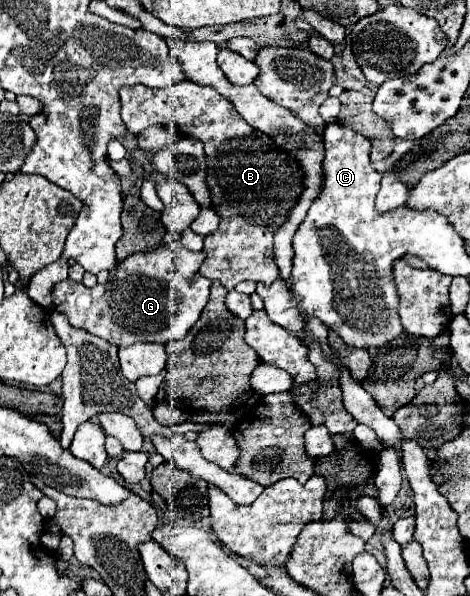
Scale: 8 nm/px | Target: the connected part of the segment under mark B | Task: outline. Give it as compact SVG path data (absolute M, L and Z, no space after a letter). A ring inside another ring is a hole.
M190 80L170 88L124 86L120 100L122 122L132 134L140 134L154 124L164 124L172 134L202 140L206 148L206 180L212 208L220 216L220 228L204 238L206 262L202 274L208 280L222 282L226 290L234 290L244 280L262 282L264 286L278 280L280 272L272 258L272 238L276 226L288 218L288 210L296 204L302 190L302 170L296 160L278 150L266 134L248 126L232 102L212 86L200 86Z

